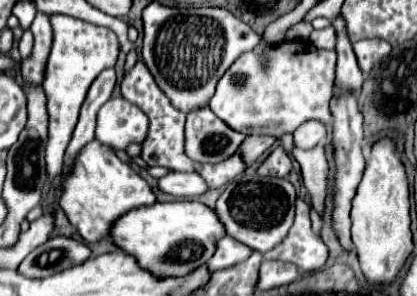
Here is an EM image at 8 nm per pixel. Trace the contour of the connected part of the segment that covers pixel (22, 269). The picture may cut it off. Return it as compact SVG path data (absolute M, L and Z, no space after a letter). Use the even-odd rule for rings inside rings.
M56 235L50 237L44 245L36 247L26 257L26 261L20 263L18 273L22 273L24 277L42 279L58 271L70 269L74 265L80 265L88 257L90 257L90 249L82 241L76 241L74 237L66 237L66 235Z

